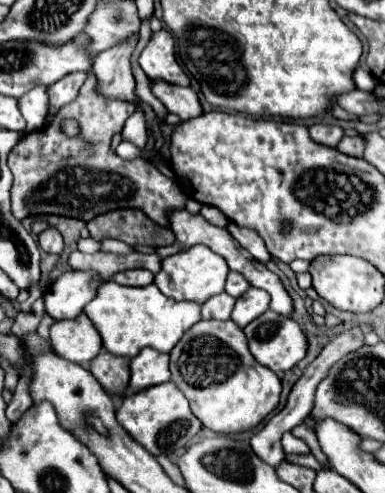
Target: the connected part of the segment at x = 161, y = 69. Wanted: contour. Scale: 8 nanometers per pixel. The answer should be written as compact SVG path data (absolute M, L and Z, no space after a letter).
M168 29L156 31L138 59L142 71L150 79L164 79L174 85L190 85L190 78L180 65L175 52L175 42Z

